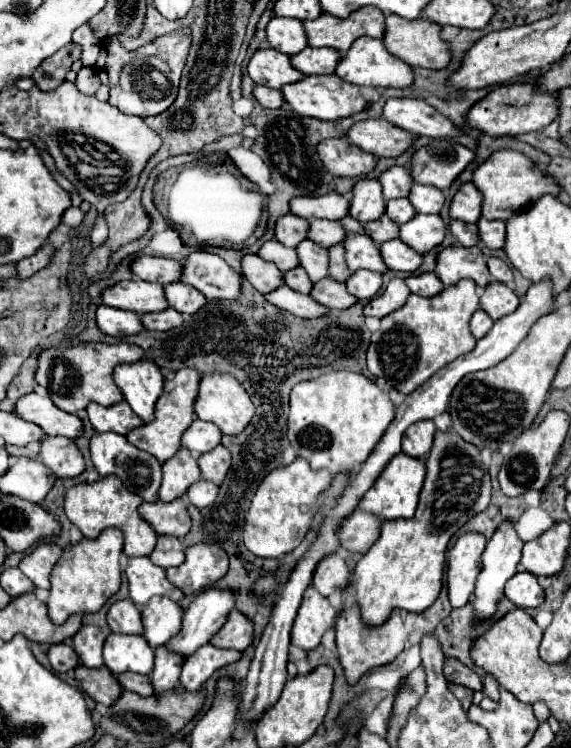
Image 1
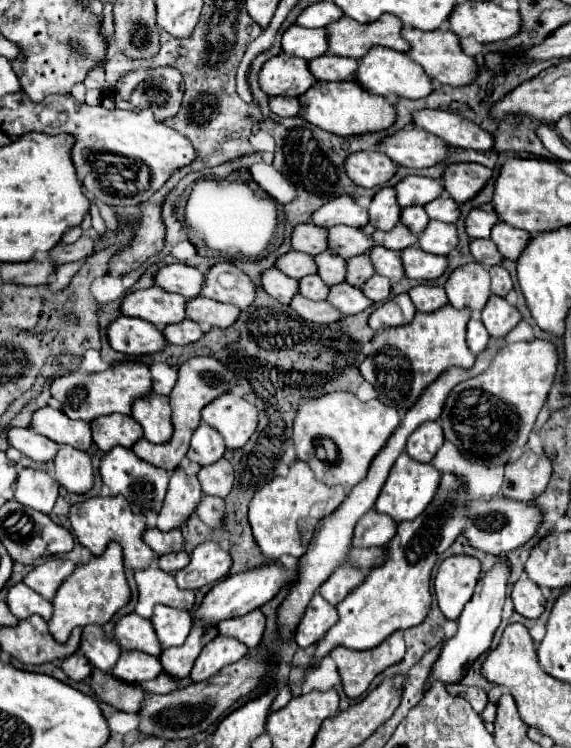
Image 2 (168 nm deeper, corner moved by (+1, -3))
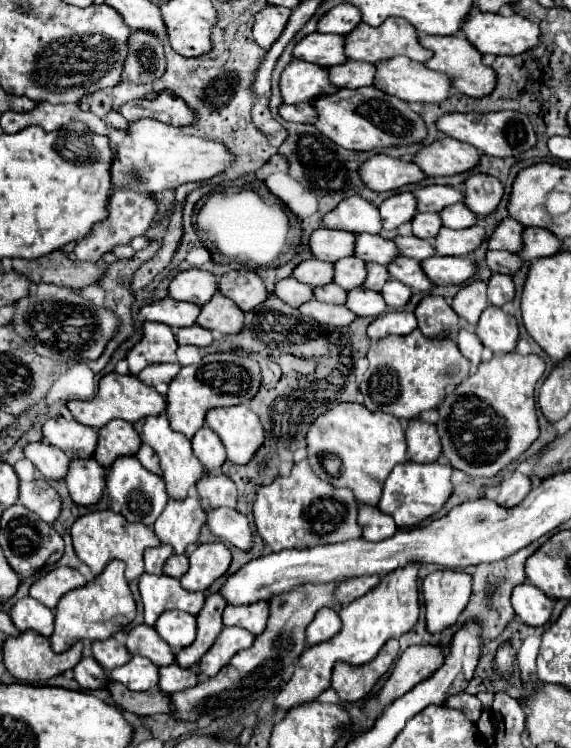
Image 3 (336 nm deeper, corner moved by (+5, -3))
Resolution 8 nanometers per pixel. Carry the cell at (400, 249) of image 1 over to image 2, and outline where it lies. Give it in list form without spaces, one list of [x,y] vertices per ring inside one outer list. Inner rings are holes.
[[[418,246],[402,250],[400,258],[404,262],[406,276],[408,278],[416,278],[416,280],[436,280],[448,268],[448,256],[426,254]]]

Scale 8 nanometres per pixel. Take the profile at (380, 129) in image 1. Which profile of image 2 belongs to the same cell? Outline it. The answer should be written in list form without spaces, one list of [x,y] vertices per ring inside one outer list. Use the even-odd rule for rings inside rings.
[[[410,128],[390,138],[384,138],[378,150],[388,154],[400,166],[430,168],[430,166],[446,162],[450,154],[450,144],[446,144],[442,138],[426,130]]]

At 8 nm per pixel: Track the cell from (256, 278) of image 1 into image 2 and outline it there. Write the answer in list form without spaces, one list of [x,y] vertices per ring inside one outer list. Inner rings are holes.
[[[270,268],[262,274],[262,288],[274,296],[282,304],[290,304],[290,300],[298,294],[298,280],[286,276],[278,268]]]

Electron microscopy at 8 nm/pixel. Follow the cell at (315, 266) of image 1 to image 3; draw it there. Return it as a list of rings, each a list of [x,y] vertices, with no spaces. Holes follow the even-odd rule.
[[[348,256],[348,258],[334,262],[334,282],[340,288],[346,288],[346,290],[358,288],[358,284],[362,286],[364,278],[366,278],[364,262],[358,260],[356,256]]]

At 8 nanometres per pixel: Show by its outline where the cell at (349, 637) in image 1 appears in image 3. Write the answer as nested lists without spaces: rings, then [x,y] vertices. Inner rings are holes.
[[[394,638],[388,640],[382,646],[382,652],[378,652],[378,656],[366,666],[362,664],[354,668],[352,664],[338,662],[332,672],[332,688],[338,692],[340,700],[356,702],[366,698],[372,686],[378,682],[378,678],[390,670],[390,666],[398,658],[398,652],[400,652],[398,640]]]

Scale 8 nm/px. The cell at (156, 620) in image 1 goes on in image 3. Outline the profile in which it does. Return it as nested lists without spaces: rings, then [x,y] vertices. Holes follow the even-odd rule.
[[[178,610],[164,612],[154,628],[162,636],[162,640],[168,642],[170,648],[174,648],[174,652],[186,648],[196,638],[196,618]]]

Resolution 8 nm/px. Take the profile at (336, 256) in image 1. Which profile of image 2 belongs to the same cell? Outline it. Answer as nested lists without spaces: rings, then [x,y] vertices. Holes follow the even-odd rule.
[[[366,254],[354,256],[354,258],[346,260],[346,262],[348,262],[346,282],[352,284],[352,286],[362,288],[362,286],[368,282],[368,278],[372,278],[372,276],[376,274],[376,270],[374,270],[374,266],[372,266],[372,260],[370,260],[370,256],[366,256]]]

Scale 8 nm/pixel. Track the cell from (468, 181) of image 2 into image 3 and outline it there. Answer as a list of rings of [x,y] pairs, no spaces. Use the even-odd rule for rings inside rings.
[[[470,174],[462,184],[462,192],[468,208],[478,216],[486,216],[498,206],[504,188],[502,182],[490,174]]]

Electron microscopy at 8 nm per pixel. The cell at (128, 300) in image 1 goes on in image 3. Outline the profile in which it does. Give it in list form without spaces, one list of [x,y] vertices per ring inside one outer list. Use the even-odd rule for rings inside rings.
[[[162,298],[148,302],[140,308],[140,316],[150,322],[162,322],[170,328],[184,328],[196,322],[200,314],[200,306],[190,302],[178,302],[174,298]]]

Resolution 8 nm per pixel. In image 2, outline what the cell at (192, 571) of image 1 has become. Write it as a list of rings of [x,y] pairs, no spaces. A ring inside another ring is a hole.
[[[202,542],[194,548],[190,564],[178,570],[174,576],[180,588],[200,590],[206,584],[222,580],[228,574],[230,566],[232,566],[230,552],[226,552],[216,542]]]

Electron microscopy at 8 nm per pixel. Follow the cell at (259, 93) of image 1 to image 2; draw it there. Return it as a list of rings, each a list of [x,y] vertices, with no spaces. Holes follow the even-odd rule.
[[[284,96],[270,98],[270,110],[278,116],[298,116],[300,114],[300,100],[290,100]]]

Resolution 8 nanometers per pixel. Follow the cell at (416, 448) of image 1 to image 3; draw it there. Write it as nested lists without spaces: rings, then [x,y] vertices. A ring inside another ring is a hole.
[[[420,418],[408,422],[406,444],[408,444],[408,458],[412,462],[436,462],[442,452],[436,426],[422,422]]]

